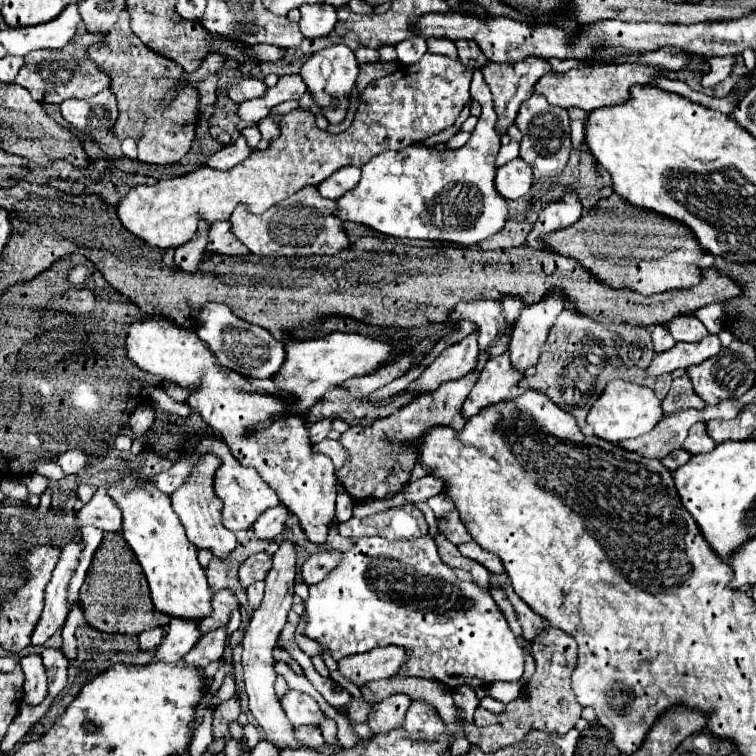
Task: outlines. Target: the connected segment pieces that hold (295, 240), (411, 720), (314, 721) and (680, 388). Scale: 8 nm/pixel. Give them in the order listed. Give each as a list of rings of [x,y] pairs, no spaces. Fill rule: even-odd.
[[[306,186],[298,190],[296,196],[286,198],[284,202],[272,206],[264,214],[252,214],[244,206],[236,206],[230,216],[232,232],[248,246],[256,256],[310,256],[310,254],[336,254],[342,248],[350,246],[344,222],[336,218],[336,202],[326,200],[318,194],[316,186]]]
[[[412,700],[410,708],[406,712],[404,726],[408,730],[408,736],[414,740],[420,740],[420,738],[434,740],[444,732],[444,726],[442,726],[436,710],[422,700]]]
[[[288,688],[288,692],[282,696],[282,708],[294,726],[300,724],[318,726],[324,716],[318,702],[312,696],[294,688]]]
[[[688,374],[672,380],[670,392],[662,402],[664,412],[670,412],[670,410],[674,412],[674,410],[680,410],[682,406],[684,408],[692,408],[692,406],[700,408],[700,406],[704,406],[704,400],[698,398],[698,394],[692,390],[692,382],[688,382]]]

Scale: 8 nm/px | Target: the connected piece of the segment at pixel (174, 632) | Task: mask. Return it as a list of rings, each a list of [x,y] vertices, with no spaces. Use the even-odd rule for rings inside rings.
[[[172,618],[168,624],[168,634],[156,648],[156,658],[164,662],[177,663],[196,646],[202,632],[198,622],[188,622],[186,618]]]

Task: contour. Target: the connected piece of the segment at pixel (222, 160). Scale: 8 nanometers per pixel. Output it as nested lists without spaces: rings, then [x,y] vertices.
[[[238,138],[236,142],[228,144],[228,146],[222,146],[222,150],[218,150],[206,164],[214,170],[230,170],[234,168],[236,164],[244,162],[246,158],[250,158],[250,154],[256,152],[256,148],[250,148],[246,138]]]

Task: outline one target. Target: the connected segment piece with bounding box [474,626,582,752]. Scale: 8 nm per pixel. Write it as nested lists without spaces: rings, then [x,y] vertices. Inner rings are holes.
[[[546,626],[532,640],[532,656],[536,660],[536,672],[530,678],[530,682],[526,684],[524,694],[520,694],[514,702],[506,704],[506,710],[500,714],[494,714],[484,708],[474,712],[474,724],[478,726],[478,730],[482,734],[482,742],[478,746],[484,752],[492,752],[502,746],[520,742],[530,728],[564,734],[564,732],[572,730],[574,724],[580,720],[582,706],[576,702],[576,696],[572,694],[572,688],[570,688],[570,674],[576,666],[574,638],[570,638],[566,632],[562,632],[558,628]]]

